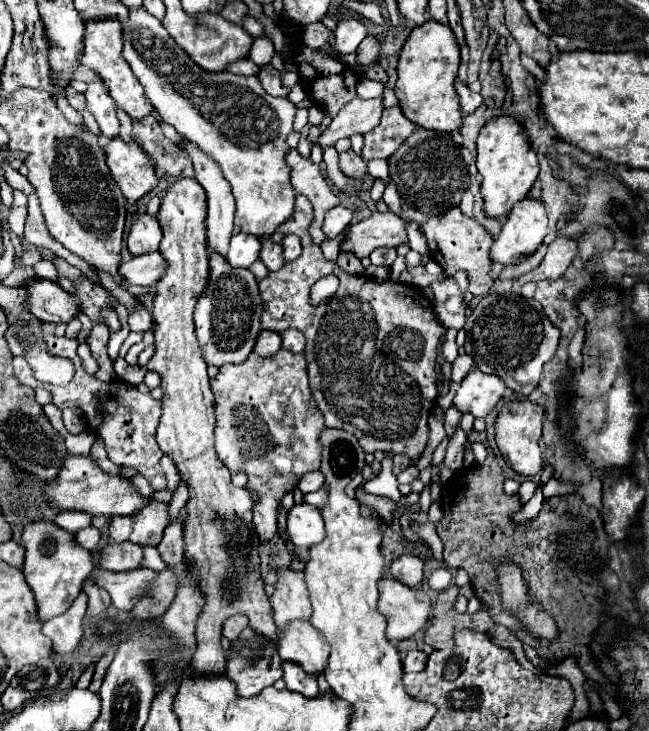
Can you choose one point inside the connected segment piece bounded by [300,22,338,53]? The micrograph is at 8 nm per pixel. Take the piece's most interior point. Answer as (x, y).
(315, 35)

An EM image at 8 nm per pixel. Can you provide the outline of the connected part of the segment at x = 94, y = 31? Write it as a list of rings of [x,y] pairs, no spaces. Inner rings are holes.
[[[106,16],[102,20],[88,20],[86,22],[86,34],[84,34],[84,52],[80,54],[78,62],[90,70],[94,70],[104,84],[108,86],[110,96],[116,100],[116,104],[132,118],[140,120],[152,112],[150,100],[144,96],[142,84],[132,76],[132,70],[128,64],[124,64],[124,58],[120,56],[120,22],[116,22],[112,16]]]

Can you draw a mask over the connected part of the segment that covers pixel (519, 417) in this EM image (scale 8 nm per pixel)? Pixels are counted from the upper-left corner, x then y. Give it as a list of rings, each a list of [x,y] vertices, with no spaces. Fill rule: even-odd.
[[[514,400],[508,402],[500,408],[498,418],[496,418],[496,444],[508,466],[522,474],[522,476],[536,476],[544,462],[542,462],[542,452],[538,446],[538,440],[542,436],[542,416],[544,408],[532,404],[530,400]]]

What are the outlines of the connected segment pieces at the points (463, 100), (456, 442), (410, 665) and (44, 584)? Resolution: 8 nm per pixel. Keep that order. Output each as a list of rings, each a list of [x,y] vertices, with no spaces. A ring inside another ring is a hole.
[[[456,82],[454,86],[456,86],[456,92],[458,92],[458,96],[460,96],[460,108],[462,108],[464,114],[474,112],[474,110],[482,104],[482,96],[476,94],[476,92],[472,92],[466,84]]]
[[[458,428],[458,432],[454,434],[454,438],[450,438],[450,444],[448,444],[448,450],[446,450],[446,458],[444,458],[444,464],[450,470],[454,470],[454,472],[464,470],[464,464],[462,464],[464,442],[466,442],[466,432],[462,428]]]
[[[422,650],[406,652],[406,656],[404,656],[404,670],[406,672],[420,672],[420,670],[424,670],[426,660],[428,660],[428,656]]]
[[[36,520],[32,524],[26,524],[22,534],[22,546],[26,548],[24,576],[36,596],[38,620],[46,622],[66,612],[70,604],[78,598],[78,594],[82,592],[84,576],[88,576],[94,570],[92,554],[74,542],[74,534],[46,520]]]

